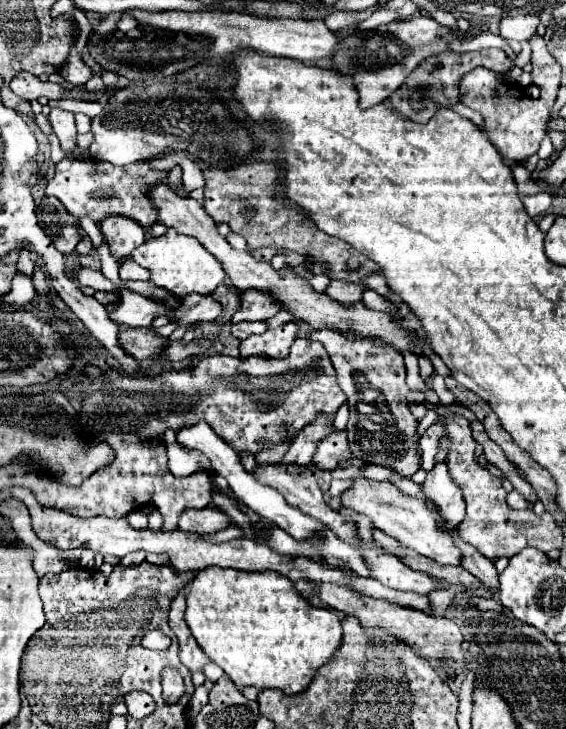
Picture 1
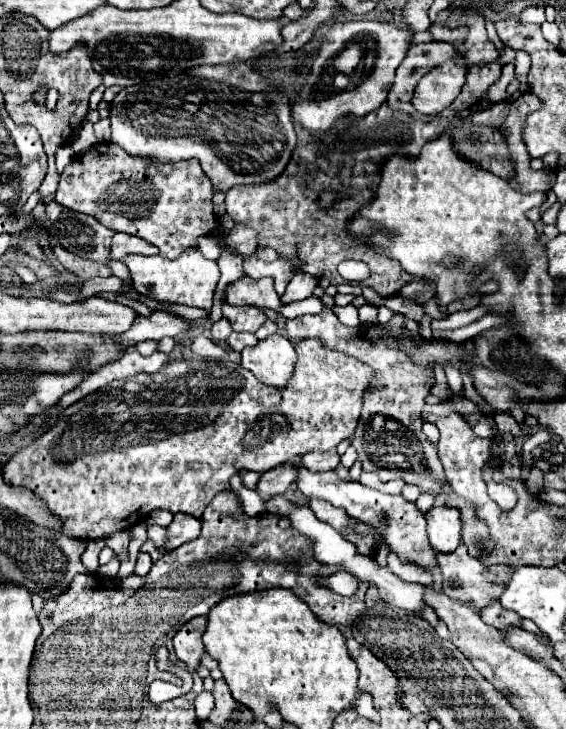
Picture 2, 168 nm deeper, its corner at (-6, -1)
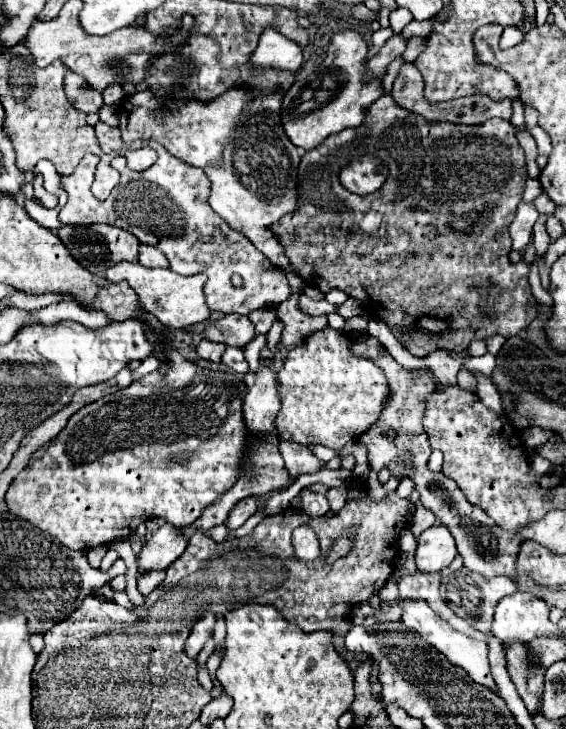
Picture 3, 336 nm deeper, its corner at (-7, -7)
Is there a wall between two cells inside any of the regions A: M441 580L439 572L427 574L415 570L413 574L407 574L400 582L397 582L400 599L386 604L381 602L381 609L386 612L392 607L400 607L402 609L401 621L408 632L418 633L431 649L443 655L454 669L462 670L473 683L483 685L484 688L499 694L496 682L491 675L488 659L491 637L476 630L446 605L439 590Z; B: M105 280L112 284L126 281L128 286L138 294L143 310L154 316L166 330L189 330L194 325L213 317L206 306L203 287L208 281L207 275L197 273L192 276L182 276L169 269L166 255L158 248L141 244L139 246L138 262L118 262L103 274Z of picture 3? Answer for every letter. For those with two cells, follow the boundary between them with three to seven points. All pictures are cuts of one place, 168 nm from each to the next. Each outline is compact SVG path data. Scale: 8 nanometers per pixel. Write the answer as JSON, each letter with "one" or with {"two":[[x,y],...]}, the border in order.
{"A":{"two":[[400,598],[423,600],[441,618],[460,632],[488,643]]},"B":{"two":[[138,262],[151,267],[168,268]]}}

